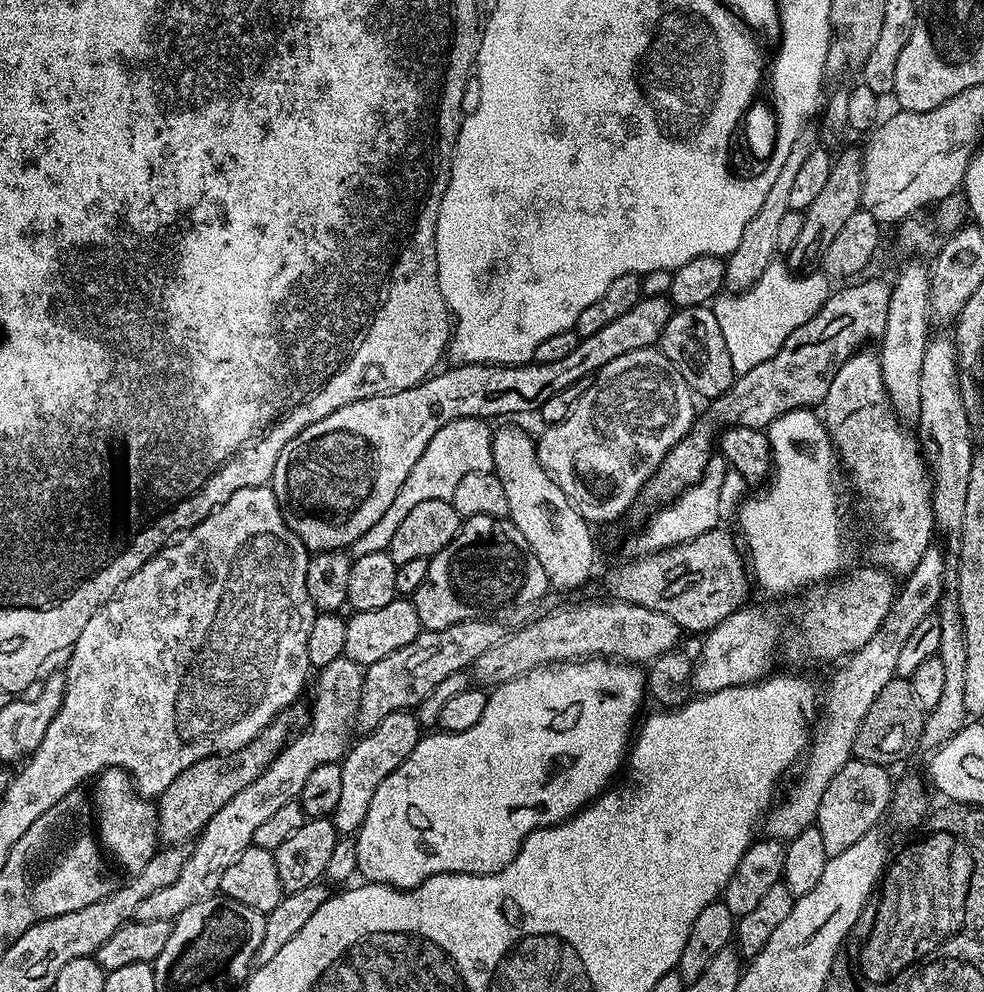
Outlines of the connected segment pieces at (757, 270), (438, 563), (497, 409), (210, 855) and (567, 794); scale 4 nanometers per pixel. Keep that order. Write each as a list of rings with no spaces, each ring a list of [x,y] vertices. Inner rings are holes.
[[[793,150],[782,162],[782,170],[778,172],[778,178],[774,180],[774,186],[770,186],[770,194],[766,194],[766,202],[758,210],[742,232],[742,242],[738,244],[738,250],[727,257],[727,283],[733,284],[733,289],[743,290],[751,287],[763,274],[768,265],[773,262],[778,252],[778,225],[783,216],[790,210],[790,186],[794,186],[794,178],[801,168],[802,162],[806,162],[806,151]]]
[[[470,516],[463,521],[461,532],[456,535],[437,556],[431,557],[431,559],[428,560],[428,573],[426,574],[426,578],[422,582],[422,586],[418,586],[418,590],[412,593],[410,599],[418,610],[421,629],[433,632],[434,630],[446,630],[446,626],[454,626],[458,622],[499,617],[501,615],[499,612],[504,612],[507,608],[514,607],[516,600],[521,600],[524,604],[532,604],[535,600],[542,599],[548,590],[550,591],[550,583],[546,570],[542,568],[542,564],[538,562],[538,558],[532,553],[531,546],[526,542],[526,538],[522,538],[522,530],[515,528],[515,526],[512,525],[511,519],[498,516]]]
[[[667,295],[645,296],[622,318],[614,318],[607,326],[602,326],[598,334],[583,337],[574,346],[571,354],[566,354],[558,362],[529,362],[527,364],[465,364],[457,363],[457,368],[448,368],[445,372],[437,371],[414,385],[412,388],[393,390],[385,396],[366,398],[350,402],[334,414],[306,426],[280,452],[276,453],[276,465],[272,471],[270,487],[279,499],[284,520],[289,532],[304,543],[309,553],[344,550],[353,544],[389,509],[398,494],[407,475],[414,469],[414,462],[422,458],[422,450],[430,446],[430,438],[442,426],[455,420],[491,421],[491,416],[516,416],[519,412],[535,413],[549,398],[554,398],[558,390],[566,390],[579,380],[588,380],[600,371],[606,362],[614,362],[630,350],[642,350],[653,347],[659,341],[663,328],[674,313],[674,305]]]
[[[345,655],[319,669],[316,693],[312,696],[312,717],[304,732],[297,736],[295,733],[272,759],[272,765],[258,778],[254,778],[250,786],[238,790],[238,794],[234,794],[234,798],[230,798],[230,802],[226,802],[226,806],[222,806],[218,814],[210,818],[195,841],[196,849],[193,847],[189,851],[188,860],[182,866],[178,878],[174,878],[170,886],[150,894],[150,898],[146,898],[138,906],[135,919],[175,921],[180,912],[191,904],[220,892],[226,866],[230,866],[230,862],[234,862],[234,858],[238,858],[238,854],[242,854],[242,850],[252,844],[254,830],[258,830],[258,826],[262,826],[262,822],[266,822],[270,814],[275,814],[281,806],[286,806],[286,802],[299,797],[302,786],[306,786],[306,778],[310,778],[310,770],[339,761],[347,753],[350,747],[348,735],[352,728],[354,732],[356,711],[360,708],[364,674],[365,669]]]
[[[604,658],[544,664],[541,668],[530,670],[518,678],[507,680],[505,684],[495,685],[488,692],[486,710],[482,710],[482,718],[478,718],[478,722],[474,722],[470,730],[461,732],[436,730],[425,735],[414,746],[411,754],[384,779],[382,786],[374,790],[370,810],[362,822],[360,831],[354,836],[359,875],[364,875],[365,881],[374,884],[387,884],[389,888],[407,890],[417,888],[423,880],[428,880],[432,876],[441,876],[444,872],[465,872],[471,876],[486,876],[489,872],[500,871],[520,853],[520,847],[531,832],[570,819],[605,791],[606,785],[613,779],[611,776],[616,771],[616,775],[621,771],[630,751],[634,725],[641,715],[640,703],[643,702],[644,696],[646,700],[646,672],[643,667],[632,662],[609,662]]]

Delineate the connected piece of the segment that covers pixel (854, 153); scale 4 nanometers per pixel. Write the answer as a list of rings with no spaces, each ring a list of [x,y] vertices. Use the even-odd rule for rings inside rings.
[[[859,147],[848,148],[841,156],[837,155],[832,162],[830,178],[826,182],[822,194],[810,202],[810,206],[803,211],[804,222],[802,224],[802,234],[798,234],[798,242],[791,248],[791,263],[812,264],[821,259],[825,250],[834,242],[834,237],[838,235],[838,230],[850,218],[850,214],[861,211],[862,205],[862,182],[864,181],[864,153]]]

